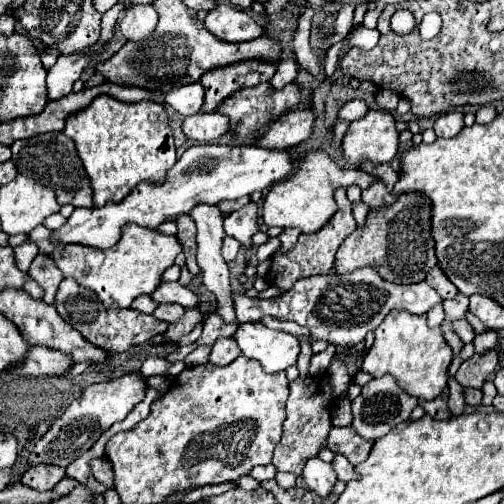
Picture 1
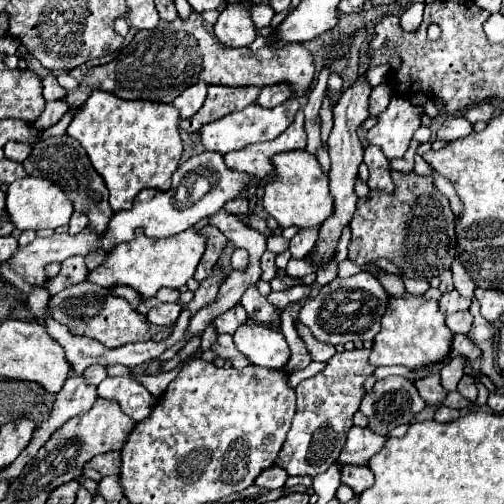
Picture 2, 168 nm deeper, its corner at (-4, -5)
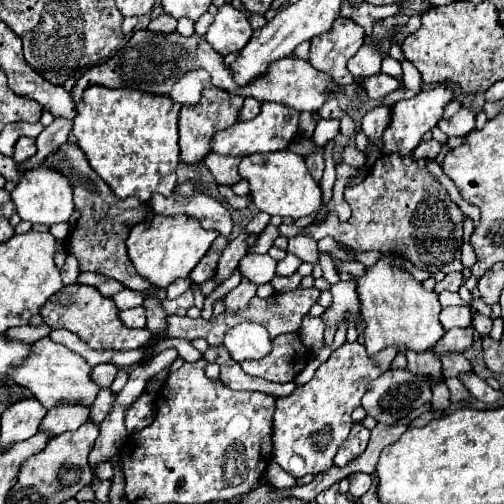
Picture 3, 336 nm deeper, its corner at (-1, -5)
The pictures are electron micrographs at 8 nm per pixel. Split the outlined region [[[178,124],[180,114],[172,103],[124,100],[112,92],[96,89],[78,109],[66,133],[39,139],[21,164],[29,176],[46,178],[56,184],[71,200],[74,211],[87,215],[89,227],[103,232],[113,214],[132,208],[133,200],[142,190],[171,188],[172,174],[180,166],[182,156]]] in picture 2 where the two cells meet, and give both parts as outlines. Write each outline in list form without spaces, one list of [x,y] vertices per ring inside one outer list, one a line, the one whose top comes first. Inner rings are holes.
[[[96,89],[78,109],[66,134],[75,138],[85,149],[91,165],[105,181],[109,204],[114,213],[117,213],[132,208],[133,200],[142,190],[154,188],[166,191],[171,188],[172,174],[180,166],[182,156],[182,141],[178,124],[180,124],[180,114],[172,103],[124,100],[112,92]]]
[[[65,133],[63,136],[39,139],[21,164],[29,176],[46,178],[56,184],[71,200],[74,211],[87,215],[90,228],[96,232],[103,232],[107,228],[107,223],[114,214],[108,201],[108,189],[103,178],[91,165],[85,149],[75,138]]]

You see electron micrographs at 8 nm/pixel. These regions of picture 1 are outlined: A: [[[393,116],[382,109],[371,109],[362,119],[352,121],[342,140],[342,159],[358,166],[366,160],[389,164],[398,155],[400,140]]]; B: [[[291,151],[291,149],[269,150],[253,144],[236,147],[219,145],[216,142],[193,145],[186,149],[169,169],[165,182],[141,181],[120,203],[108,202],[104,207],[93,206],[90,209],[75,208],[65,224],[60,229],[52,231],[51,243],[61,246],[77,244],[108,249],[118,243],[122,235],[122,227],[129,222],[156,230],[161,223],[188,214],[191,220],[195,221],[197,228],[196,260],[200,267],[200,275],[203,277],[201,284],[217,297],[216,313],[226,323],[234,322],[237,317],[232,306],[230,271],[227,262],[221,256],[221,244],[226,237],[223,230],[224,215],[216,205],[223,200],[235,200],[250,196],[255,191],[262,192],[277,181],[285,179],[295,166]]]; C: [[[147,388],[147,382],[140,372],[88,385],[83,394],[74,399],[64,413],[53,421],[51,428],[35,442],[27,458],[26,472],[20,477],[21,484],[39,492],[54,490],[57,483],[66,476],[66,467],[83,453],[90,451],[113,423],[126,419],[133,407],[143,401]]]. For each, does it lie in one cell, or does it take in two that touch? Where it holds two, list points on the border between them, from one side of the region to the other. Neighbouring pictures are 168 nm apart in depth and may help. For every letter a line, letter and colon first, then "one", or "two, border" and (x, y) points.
A: one
B: two, border (215, 206), (206, 203), (197, 204), (187, 213)
C: two, border (65, 468), (54, 464), (41, 463), (31, 466), (26, 470)

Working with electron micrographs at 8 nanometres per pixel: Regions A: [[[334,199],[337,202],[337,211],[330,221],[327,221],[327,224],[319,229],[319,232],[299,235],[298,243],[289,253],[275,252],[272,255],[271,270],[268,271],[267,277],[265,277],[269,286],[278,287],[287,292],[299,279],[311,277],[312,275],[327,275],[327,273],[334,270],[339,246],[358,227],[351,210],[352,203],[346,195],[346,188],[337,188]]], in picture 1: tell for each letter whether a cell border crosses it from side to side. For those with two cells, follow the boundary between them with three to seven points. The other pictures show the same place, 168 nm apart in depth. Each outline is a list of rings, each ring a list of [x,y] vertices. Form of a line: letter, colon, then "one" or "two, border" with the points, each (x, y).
A: one

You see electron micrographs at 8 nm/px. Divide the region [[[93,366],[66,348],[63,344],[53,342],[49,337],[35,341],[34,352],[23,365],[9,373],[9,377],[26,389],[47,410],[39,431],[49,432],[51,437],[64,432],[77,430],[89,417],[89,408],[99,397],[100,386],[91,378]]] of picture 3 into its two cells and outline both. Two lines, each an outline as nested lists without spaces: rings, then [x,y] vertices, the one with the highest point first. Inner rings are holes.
[[[47,337],[35,341],[31,357],[28,357],[23,365],[12,370],[9,377],[25,388],[47,411],[58,405],[82,405],[90,408],[101,390],[100,386],[92,381],[92,370],[93,366],[82,356]]]
[[[58,405],[47,411],[39,431],[49,432],[51,437],[77,430],[89,417],[89,408],[82,405]]]

